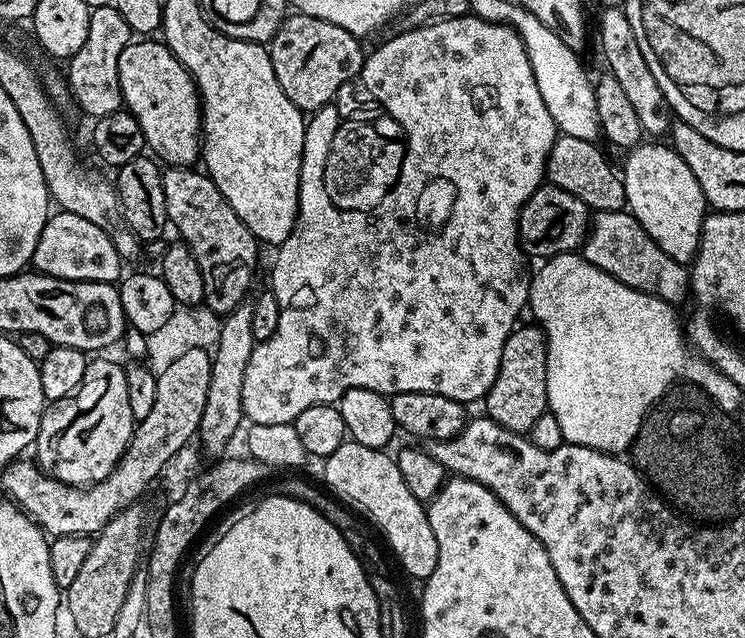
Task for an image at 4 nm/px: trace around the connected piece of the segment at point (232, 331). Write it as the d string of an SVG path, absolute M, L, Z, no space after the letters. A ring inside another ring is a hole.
M241 306L227 313L222 320L221 336L211 355L210 384L206 393L206 410L202 410L198 440L204 443L205 450L212 455L212 458L219 457L223 453L220 451L231 442L232 435L239 430L240 420L245 419L242 382L246 382L246 366L250 366L250 354L258 343L254 338L254 329L250 327L251 318L252 309L248 306Z

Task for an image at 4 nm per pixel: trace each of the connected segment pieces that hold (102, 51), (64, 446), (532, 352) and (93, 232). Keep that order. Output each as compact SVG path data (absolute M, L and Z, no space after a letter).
M111 3L101 8L92 8L90 30L86 30L86 42L82 50L67 61L66 79L71 99L89 118L105 116L121 111L124 95L118 82L118 58L126 46L133 43L134 33L122 19L122 14Z
M104 358L89 359L86 374L74 395L51 401L44 409L44 417L36 435L34 459L47 476L63 484L87 486L97 484L115 470L132 437L134 421L130 414L130 394L126 386L125 365Z
M536 324L530 326L519 325L513 329L506 340L502 350L502 362L499 364L498 378L494 386L484 397L482 404L486 406L486 415L498 426L506 426L506 430L526 434L542 418L542 414L548 411L548 391L546 390L546 362L548 361L548 342L543 329Z
M63 210L53 211L44 223L30 264L41 276L53 276L63 280L110 284L119 281L122 276L120 255L118 250L114 250L114 242L110 242L108 235L98 230L94 222L86 222L86 218L78 218L78 214Z

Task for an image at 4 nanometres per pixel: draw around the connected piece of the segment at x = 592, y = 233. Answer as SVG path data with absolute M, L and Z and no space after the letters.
M598 212L591 217L588 235L582 245L582 255L598 270L606 270L618 282L630 286L639 292L649 292L652 296L662 298L673 306L687 301L690 296L690 272L685 265L679 264L642 226L632 217L632 213Z

